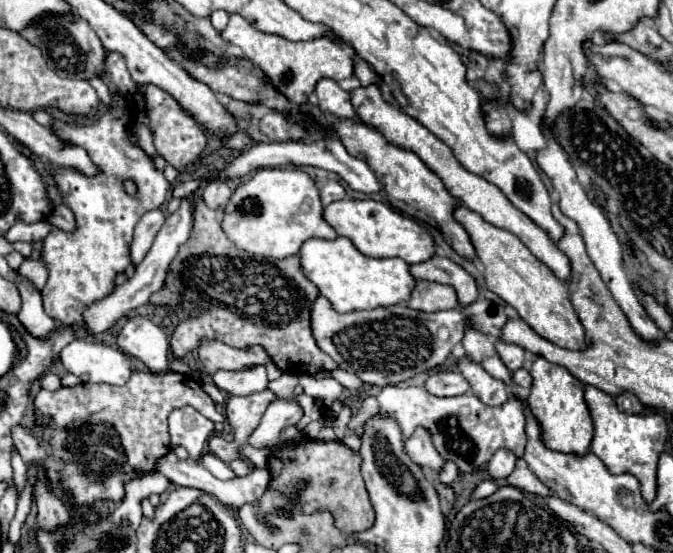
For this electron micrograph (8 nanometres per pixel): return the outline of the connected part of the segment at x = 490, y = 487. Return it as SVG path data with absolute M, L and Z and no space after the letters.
M491 478L484 480L472 493L472 499L486 498L498 489L496 482Z

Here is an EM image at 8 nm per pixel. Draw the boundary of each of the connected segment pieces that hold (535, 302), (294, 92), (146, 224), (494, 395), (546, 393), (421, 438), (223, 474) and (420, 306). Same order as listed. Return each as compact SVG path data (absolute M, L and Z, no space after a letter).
M458 207L454 217L458 223L464 225L474 243L478 259L484 265L484 277L490 291L512 305L540 337L566 349L580 351L588 347L588 343L584 341L584 327L568 299L568 287L564 281L560 281L542 261L538 261L516 235L486 223L478 213L470 211L468 207Z
M230 15L230 21L226 25L226 29L222 31L222 37L234 45L238 45L246 59L250 59L254 65L258 65L272 81L274 89L278 89L282 95L286 95L294 105L304 105L310 97L310 93L314 91L316 83L324 77L334 79L334 81L342 81L352 77L352 55L354 49L344 41L344 43L336 43L336 39L328 39L328 35L324 35L324 39L310 39L310 41L288 41L280 35L264 35L262 31L256 31L256 27L252 27L252 23L248 23L248 19L244 19L242 15Z
M160 209L148 211L136 225L134 229L134 239L130 245L130 257L132 257L132 265L138 267L140 261L146 257L148 249L152 247L152 241L156 237L156 233L160 231L160 227L164 225L164 213Z
M462 357L456 361L456 371L460 371L466 377L472 393L486 405L502 405L508 399L506 385L500 383L500 379L494 379L492 375L488 375L488 371L480 367L480 363L474 363L468 357Z
M538 357L534 361L530 373L534 383L530 387L530 395L526 403L542 429L542 435L540 435L542 443L552 451L586 455L594 429L592 429L588 405L584 401L584 383L578 381L566 367L550 363L544 357Z
M418 427L418 429L414 431L414 435L412 435L410 439L406 439L404 443L406 443L406 453L408 453L408 457L410 457L416 465L420 465L420 467L424 467L424 469L430 469L430 471L434 471L434 473L440 473L440 471L442 471L444 459L442 459L442 457L438 455L438 451L434 449L434 445L432 445L430 435L428 435L426 429Z
M206 453L206 455L202 457L202 465L204 465L216 479L234 479L234 477L236 477L236 473L232 471L230 465L222 463L218 457L214 457L214 455L210 455L210 453Z
M420 281L414 291L410 301L406 303L410 309L416 311L426 311L426 313L434 313L434 311L448 311L448 309L456 309L458 307L458 299L452 287L448 285L440 285L440 283L424 283Z

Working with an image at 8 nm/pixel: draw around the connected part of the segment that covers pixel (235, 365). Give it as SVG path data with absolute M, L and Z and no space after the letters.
M204 339L198 347L200 363L208 375L216 371L244 371L254 365L268 365L272 359L264 351L264 347L254 345L246 349L234 349L220 341Z

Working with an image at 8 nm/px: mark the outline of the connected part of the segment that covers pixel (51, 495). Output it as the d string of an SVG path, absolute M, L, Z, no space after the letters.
M42 477L36 483L36 505L36 525L44 527L44 531L56 531L56 527L62 527L70 521L70 511L64 507L60 497L56 497L56 493Z

